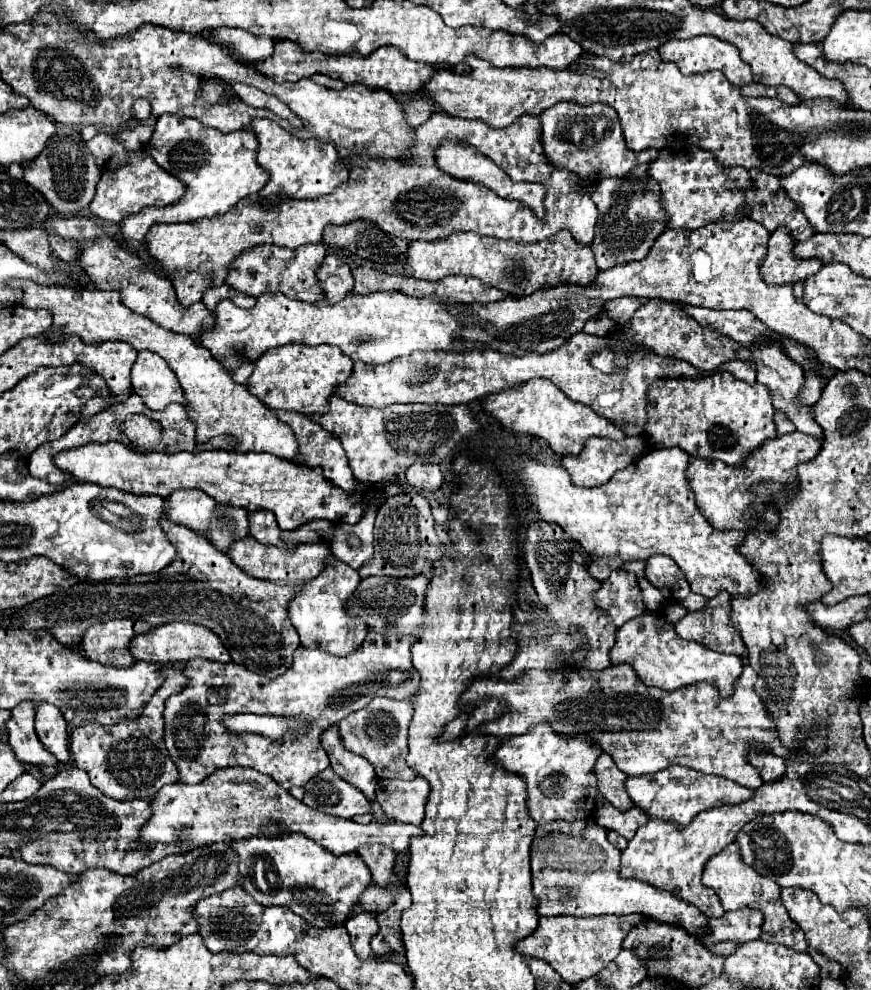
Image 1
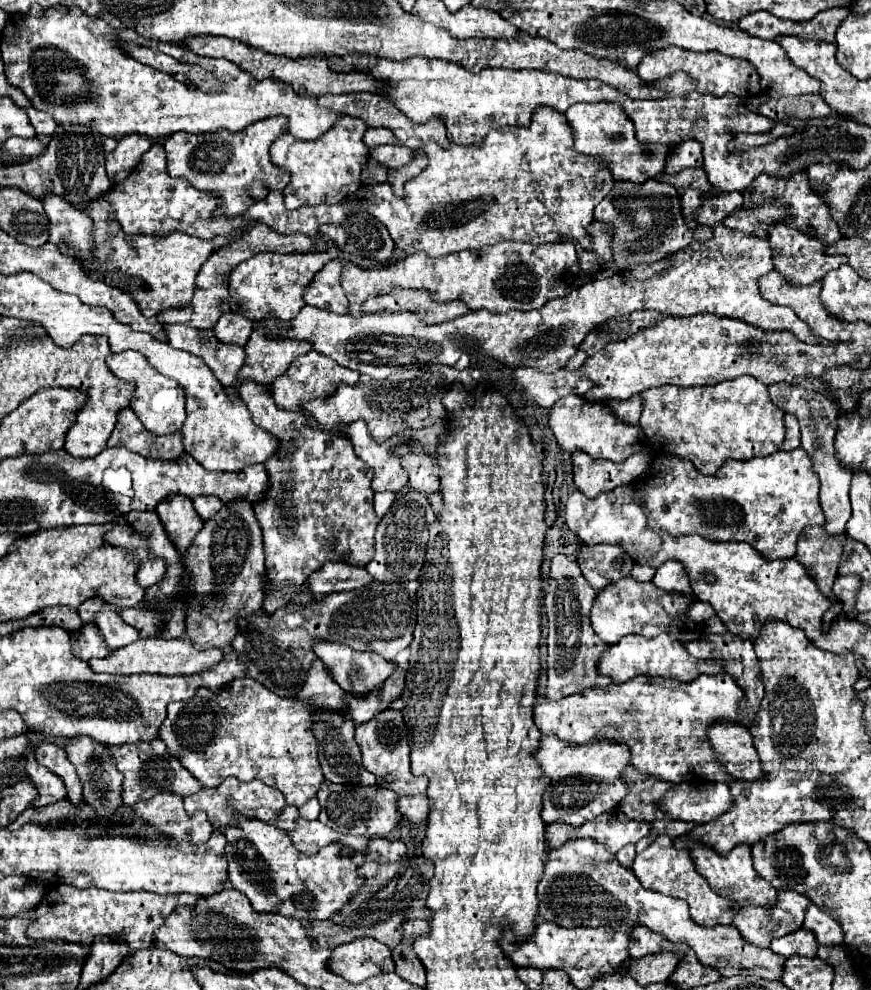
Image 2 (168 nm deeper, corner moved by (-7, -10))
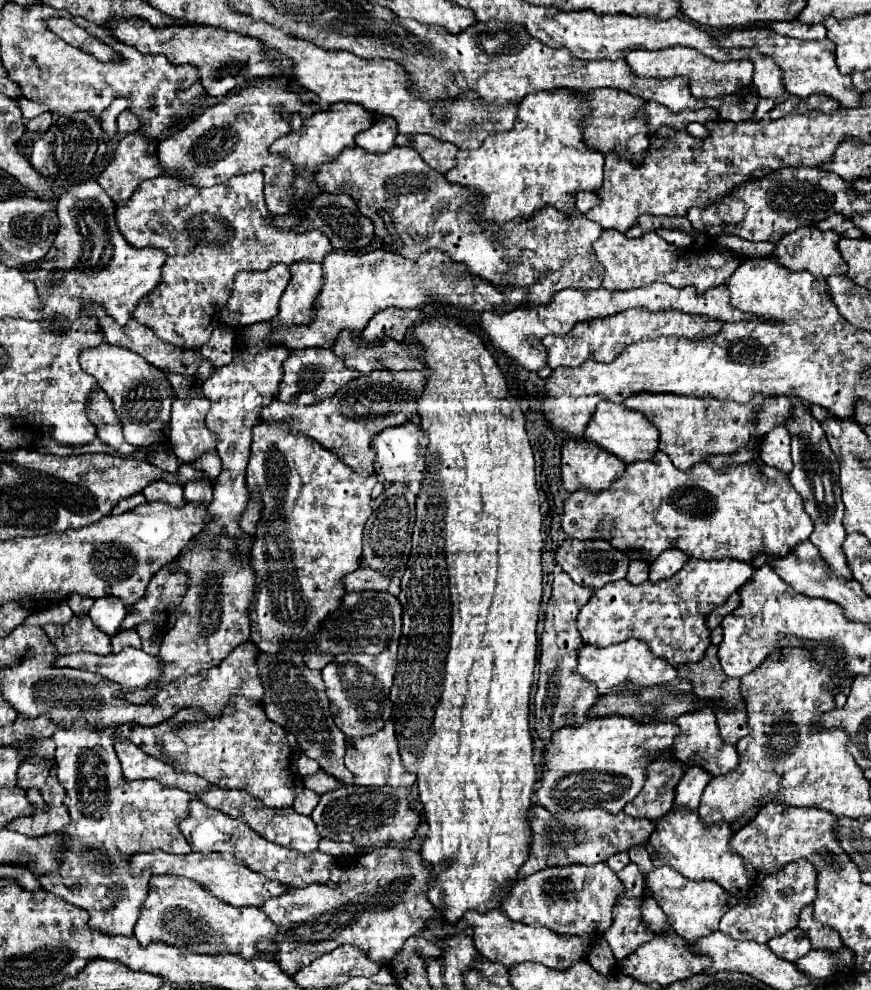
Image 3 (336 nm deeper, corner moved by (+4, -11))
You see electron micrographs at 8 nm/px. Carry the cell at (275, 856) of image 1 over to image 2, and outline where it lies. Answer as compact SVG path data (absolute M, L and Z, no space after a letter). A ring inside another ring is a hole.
M239 816L239 826L237 828L225 828L221 830L227 838L227 846L225 846L225 856L229 862L229 882L235 890L243 892L251 906L257 912L273 912L273 914L283 914L283 916L291 916L297 920L329 920L331 916L339 914L339 910L363 888L365 880L357 874L357 866L353 864L353 860L349 856L339 856L339 846L337 844L329 844L325 848L321 848L317 854L303 854L299 852L293 844L291 838L287 836L287 832L255 820L255 818L247 818L243 820Z

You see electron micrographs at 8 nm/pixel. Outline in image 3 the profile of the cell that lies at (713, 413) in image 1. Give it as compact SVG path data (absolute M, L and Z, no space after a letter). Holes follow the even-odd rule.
M636 393L632 397L628 397L624 401L624 405L628 409L638 409L642 411L660 431L660 449L672 457L672 463L680 469L690 469L692 465L704 461L710 455L728 455L734 453L736 449L744 447L756 425L752 425L752 417L760 405L760 401L764 401L764 397L756 397L756 401L750 401L748 405L740 405L736 401L716 401L714 397L680 397L680 395L672 395L672 393Z

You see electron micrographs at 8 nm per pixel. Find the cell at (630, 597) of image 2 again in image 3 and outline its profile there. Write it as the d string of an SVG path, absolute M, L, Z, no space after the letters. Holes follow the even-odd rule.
M690 557L680 569L680 573L676 573L676 577L670 577L668 581L656 581L656 583L646 581L642 585L632 585L630 581L620 579L604 585L602 589L596 589L592 599L580 609L578 631L584 643L596 645L596 647L608 647L624 639L638 639L638 641L644 641L656 657L664 657L674 667L682 663L696 663L704 657L706 649L710 647L710 629L706 627L706 617L712 613L712 609L720 607L730 593L740 589L752 577L752 573L754 573L754 567L744 561L703 560Z

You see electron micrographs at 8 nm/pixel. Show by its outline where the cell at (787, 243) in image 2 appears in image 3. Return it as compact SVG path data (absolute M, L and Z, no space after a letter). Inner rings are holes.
M802 227L802 229L796 229L794 233L786 235L776 245L776 253L772 257L776 261L784 263L784 267L788 267L792 271L810 271L810 273L822 275L822 277L844 275L848 271L848 265L838 251L838 241L840 241L840 235L836 235L834 231L820 231L816 227Z

